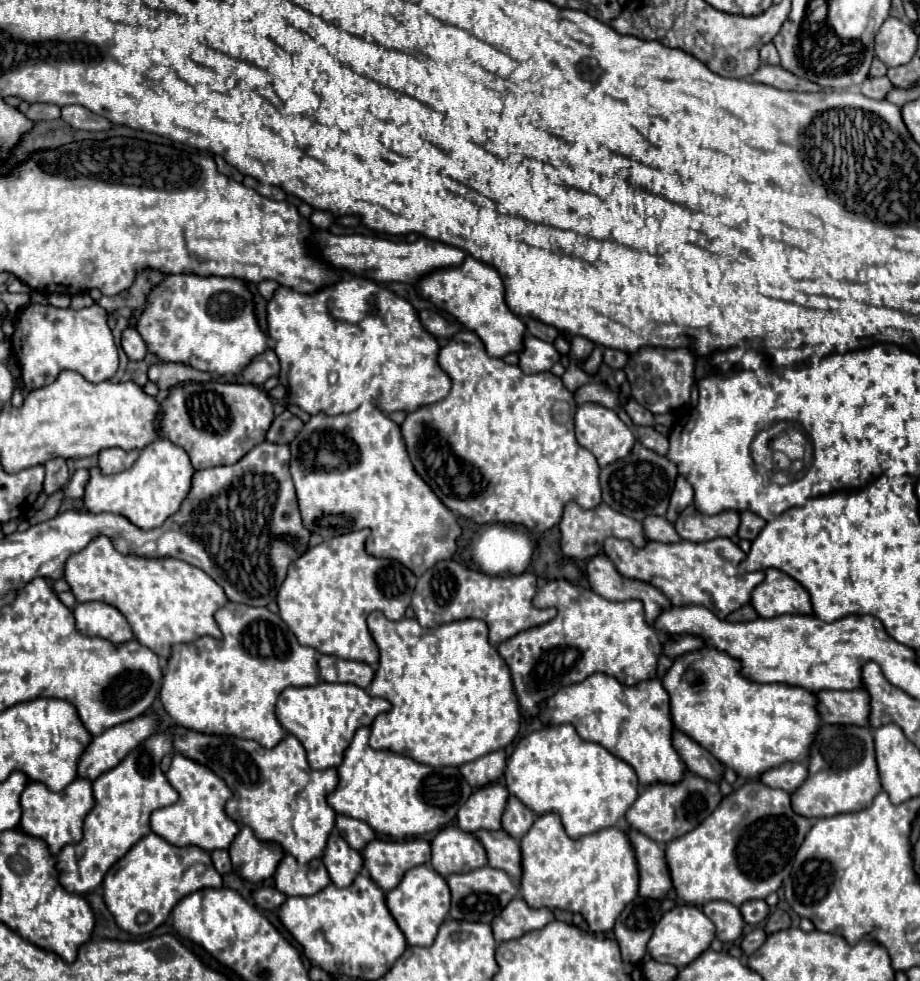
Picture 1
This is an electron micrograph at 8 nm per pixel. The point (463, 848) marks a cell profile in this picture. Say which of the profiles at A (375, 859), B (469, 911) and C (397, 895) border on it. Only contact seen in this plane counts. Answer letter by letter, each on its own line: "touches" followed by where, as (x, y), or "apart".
A: touches (430, 853)
B: touches (466, 871)
C: touches (436, 871)

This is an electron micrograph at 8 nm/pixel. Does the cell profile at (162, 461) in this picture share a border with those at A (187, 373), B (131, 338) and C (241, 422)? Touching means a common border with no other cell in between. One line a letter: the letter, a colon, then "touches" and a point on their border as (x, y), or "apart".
A: apart
B: apart
C: touches (182, 448)

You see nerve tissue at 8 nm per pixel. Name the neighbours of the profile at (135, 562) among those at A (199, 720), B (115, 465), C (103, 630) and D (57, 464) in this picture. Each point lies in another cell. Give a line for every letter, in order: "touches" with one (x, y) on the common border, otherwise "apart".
A: touches (202, 636)
B: apart
C: touches (113, 607)
D: apart

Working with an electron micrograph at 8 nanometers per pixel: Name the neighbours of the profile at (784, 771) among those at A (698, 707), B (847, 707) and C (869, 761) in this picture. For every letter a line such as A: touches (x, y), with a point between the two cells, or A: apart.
A: touches (779, 765)
B: apart
C: touches (805, 778)

